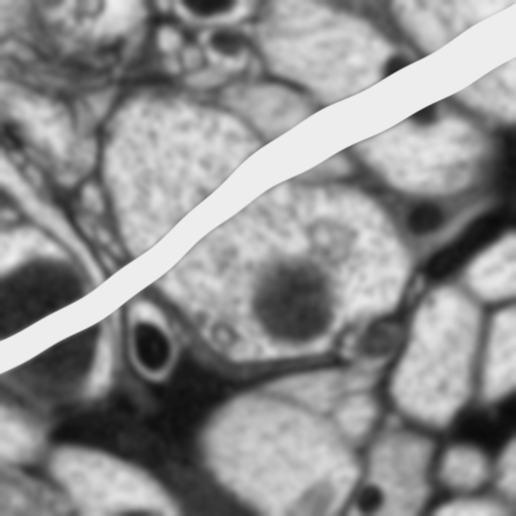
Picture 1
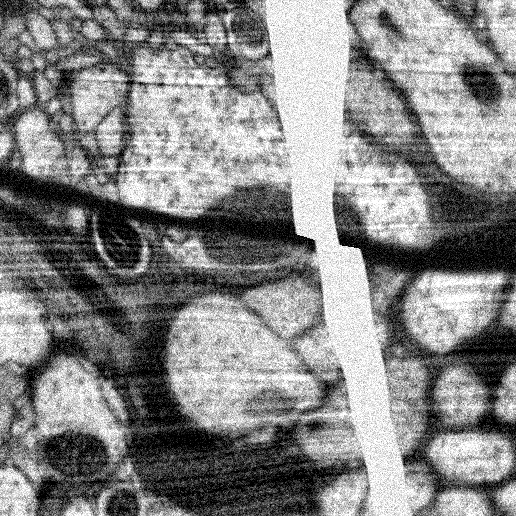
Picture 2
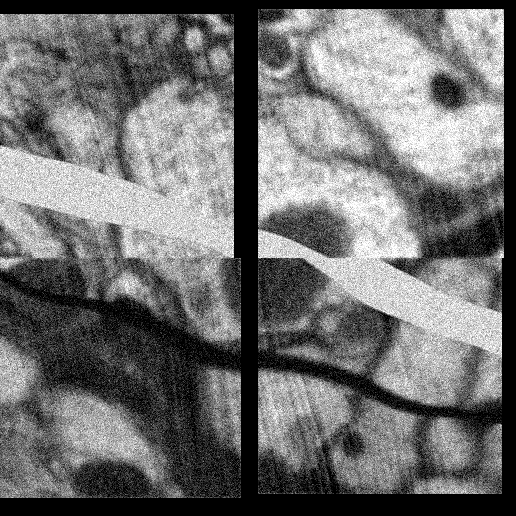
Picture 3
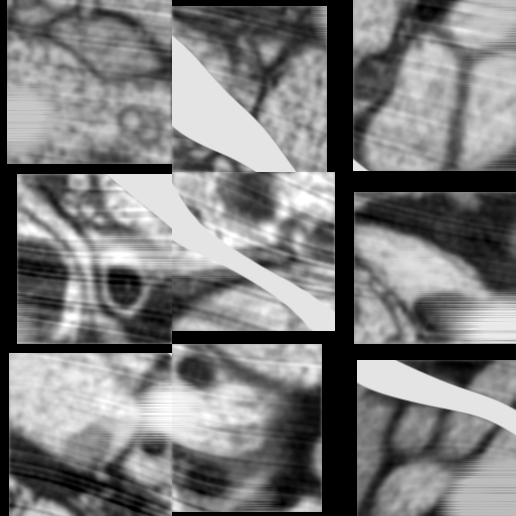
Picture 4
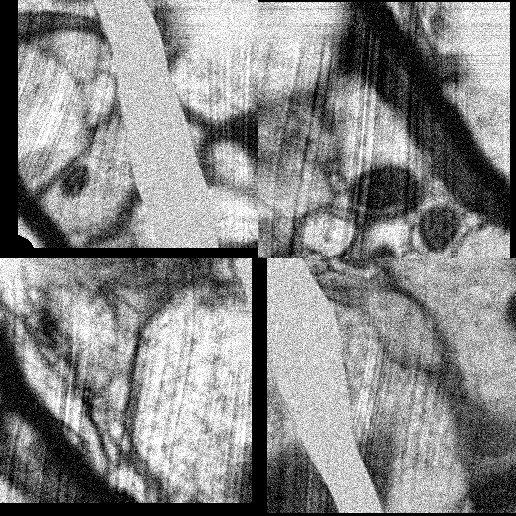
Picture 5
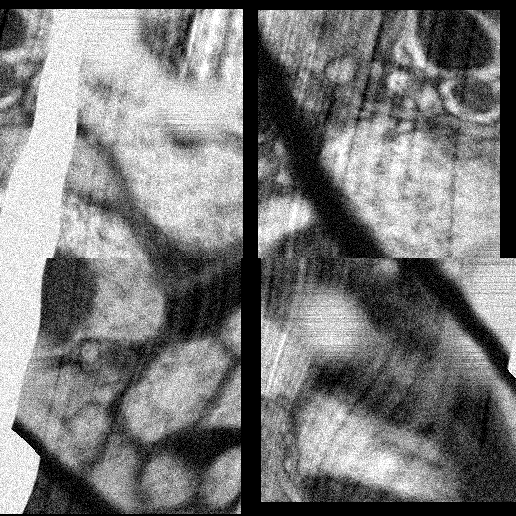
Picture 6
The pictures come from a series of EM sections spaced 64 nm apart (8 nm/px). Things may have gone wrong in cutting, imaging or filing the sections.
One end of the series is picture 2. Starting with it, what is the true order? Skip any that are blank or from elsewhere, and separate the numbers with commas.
2, 6, 3, 5, 1, 4

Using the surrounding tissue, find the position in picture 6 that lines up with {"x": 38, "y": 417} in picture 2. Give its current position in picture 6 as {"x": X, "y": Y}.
{"x": 301, "y": 456}

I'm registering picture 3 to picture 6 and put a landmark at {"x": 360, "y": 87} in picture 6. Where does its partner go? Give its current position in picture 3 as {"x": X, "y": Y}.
{"x": 157, "y": 47}

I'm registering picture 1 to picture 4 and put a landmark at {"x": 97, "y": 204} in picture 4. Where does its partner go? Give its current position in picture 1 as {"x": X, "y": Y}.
{"x": 111, "y": 231}

